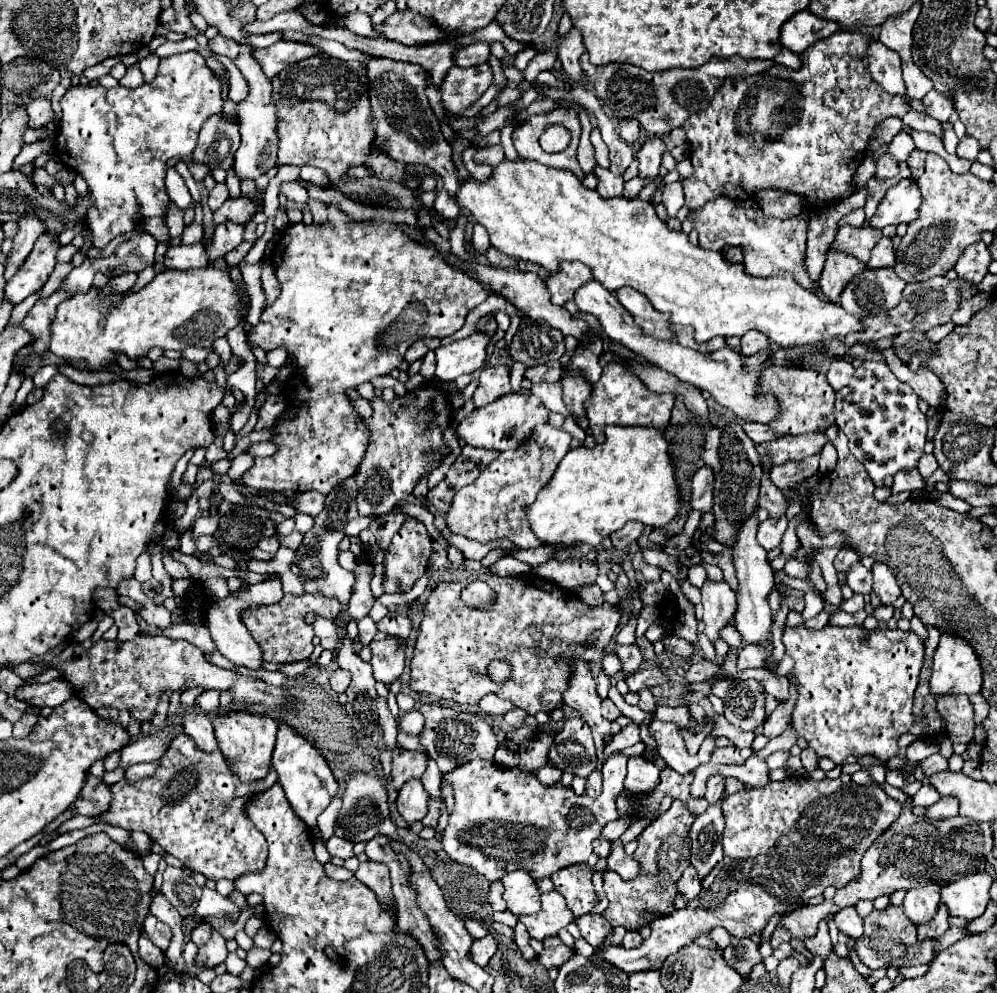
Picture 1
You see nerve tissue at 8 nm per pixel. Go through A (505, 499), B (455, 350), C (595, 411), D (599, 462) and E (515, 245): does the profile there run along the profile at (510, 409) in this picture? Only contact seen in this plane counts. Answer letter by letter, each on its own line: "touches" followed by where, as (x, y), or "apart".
A: touches (515, 448)
B: apart
C: apart
D: apart
E: apart

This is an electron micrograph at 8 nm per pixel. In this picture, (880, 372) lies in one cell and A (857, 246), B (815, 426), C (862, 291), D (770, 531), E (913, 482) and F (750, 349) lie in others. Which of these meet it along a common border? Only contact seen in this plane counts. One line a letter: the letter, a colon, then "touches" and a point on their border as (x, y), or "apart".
A: apart
B: touches (833, 408)
C: apart
D: apart
E: touches (904, 470)
F: apart

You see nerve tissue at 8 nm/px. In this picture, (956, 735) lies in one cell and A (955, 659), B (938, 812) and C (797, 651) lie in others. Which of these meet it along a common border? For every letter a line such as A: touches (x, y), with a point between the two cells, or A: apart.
A: touches (953, 695)
B: apart
C: touches (942, 720)

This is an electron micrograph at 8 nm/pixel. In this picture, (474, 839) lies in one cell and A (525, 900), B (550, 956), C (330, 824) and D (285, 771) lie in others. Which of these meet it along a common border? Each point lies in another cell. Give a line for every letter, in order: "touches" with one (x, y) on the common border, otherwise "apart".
A: touches (517, 870)
B: apart
C: apart
D: apart

